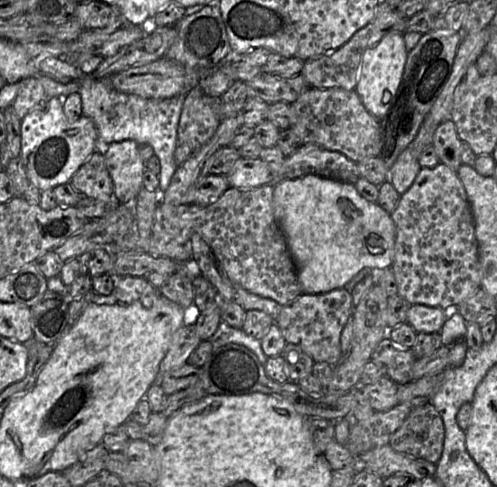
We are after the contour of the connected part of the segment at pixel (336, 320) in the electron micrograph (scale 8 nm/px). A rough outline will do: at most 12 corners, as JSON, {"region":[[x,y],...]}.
{"region":[[344,288],[302,293],[275,323],[288,344],[332,367],[351,318]]}

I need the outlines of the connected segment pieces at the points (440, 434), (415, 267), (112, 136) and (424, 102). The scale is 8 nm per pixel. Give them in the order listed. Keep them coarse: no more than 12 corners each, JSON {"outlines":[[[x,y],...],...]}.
{"outlines":[[[431,403],[391,435],[395,451],[437,464],[445,428]],[[421,168],[390,216],[410,305],[456,310],[480,289],[455,171]],[[109,77],[83,78],[82,115],[97,151],[124,140],[150,144],[158,192],[178,168],[174,152],[186,95],[144,98]],[[422,34],[379,120],[388,170],[446,85],[462,35]]]}

